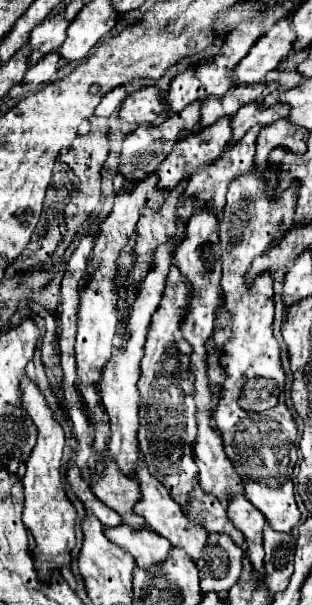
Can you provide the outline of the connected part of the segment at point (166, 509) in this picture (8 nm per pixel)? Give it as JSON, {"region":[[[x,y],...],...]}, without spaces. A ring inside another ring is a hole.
{"region":[[[140,461],[140,463],[138,463],[138,471],[136,471],[136,475],[138,475],[138,481],[140,481],[142,499],[140,499],[140,503],[136,503],[134,511],[136,511],[140,517],[144,517],[144,519],[146,519],[148,527],[150,527],[154,533],[158,533],[158,535],[166,537],[166,539],[168,539],[174,547],[184,549],[192,561],[198,561],[198,557],[202,555],[202,549],[206,547],[206,537],[208,537],[208,531],[206,531],[204,527],[200,527],[198,523],[196,523],[196,525],[190,525],[188,515],[186,515],[186,513],[182,511],[182,507],[180,507],[180,505],[178,505],[178,503],[170,497],[168,489],[164,489],[164,487],[162,487],[162,483],[160,483],[158,479],[150,477],[150,471],[146,469],[144,461]]]}

